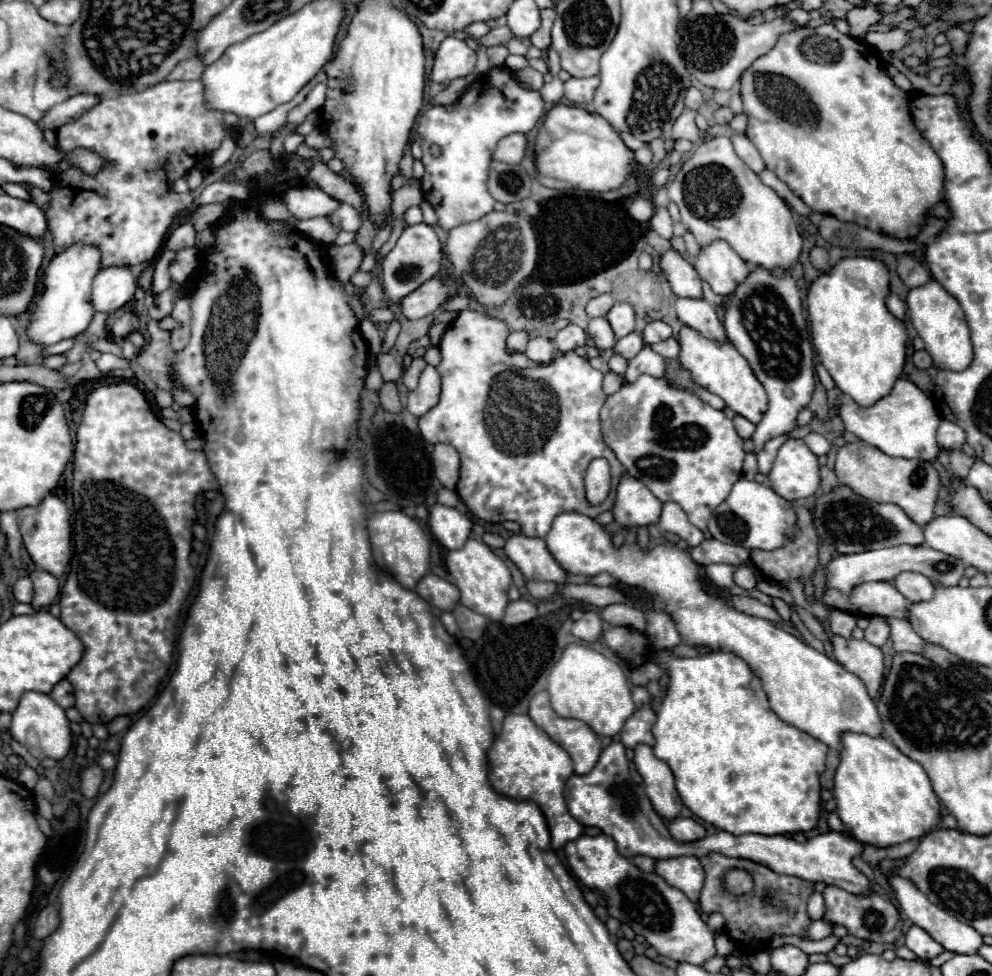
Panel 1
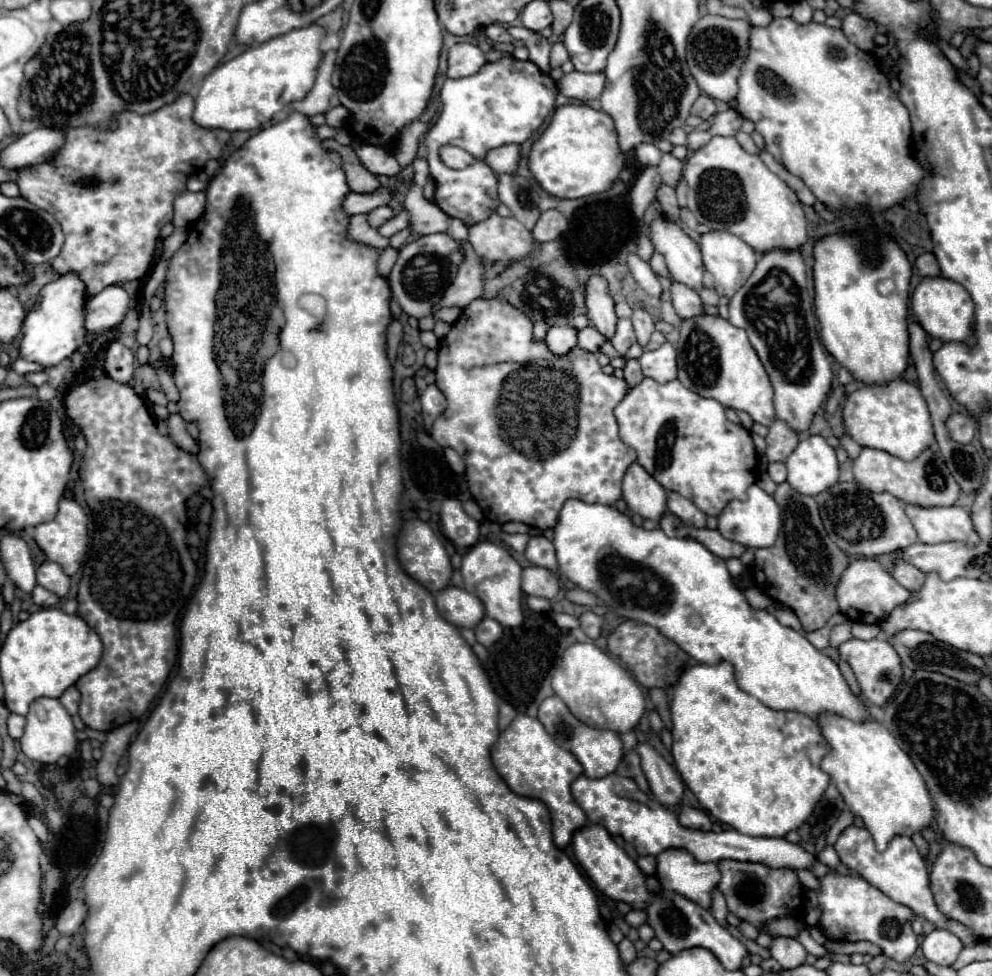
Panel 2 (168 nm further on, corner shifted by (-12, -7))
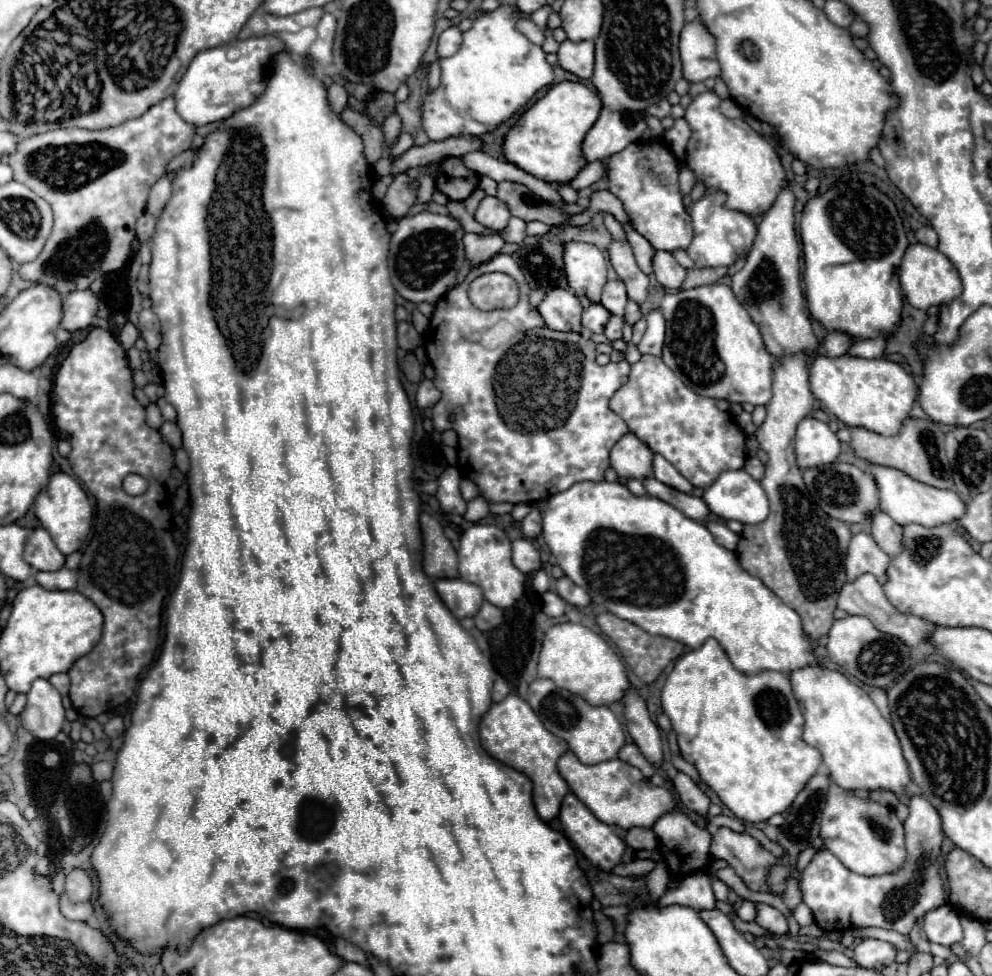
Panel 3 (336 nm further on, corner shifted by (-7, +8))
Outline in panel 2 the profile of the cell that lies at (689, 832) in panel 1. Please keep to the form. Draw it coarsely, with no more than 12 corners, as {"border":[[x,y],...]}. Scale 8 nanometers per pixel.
{"border":[[682,807],[680,823],[684,827],[712,829],[710,817],[694,807]]}

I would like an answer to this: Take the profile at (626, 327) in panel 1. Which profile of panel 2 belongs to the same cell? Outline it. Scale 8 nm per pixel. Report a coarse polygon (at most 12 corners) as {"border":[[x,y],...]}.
{"border":[[618,319],[616,333],[610,339],[624,357],[636,341],[630,319]]}

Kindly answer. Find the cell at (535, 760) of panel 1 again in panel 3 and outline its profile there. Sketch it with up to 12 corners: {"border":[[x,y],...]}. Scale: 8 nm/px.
{"border":[[517,694],[479,724],[483,748],[533,780],[537,814],[557,818],[569,746]]}

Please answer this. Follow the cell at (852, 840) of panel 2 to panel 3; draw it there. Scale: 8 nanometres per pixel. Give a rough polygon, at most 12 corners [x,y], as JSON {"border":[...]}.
{"border":[[829,788],[821,836],[849,870],[897,872],[895,810]]}

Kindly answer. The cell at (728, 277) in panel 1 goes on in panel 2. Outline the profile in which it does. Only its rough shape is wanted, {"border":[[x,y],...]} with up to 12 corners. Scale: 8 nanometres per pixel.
{"border":[[728,231],[700,239],[704,269],[728,299],[756,267],[756,251]]}

